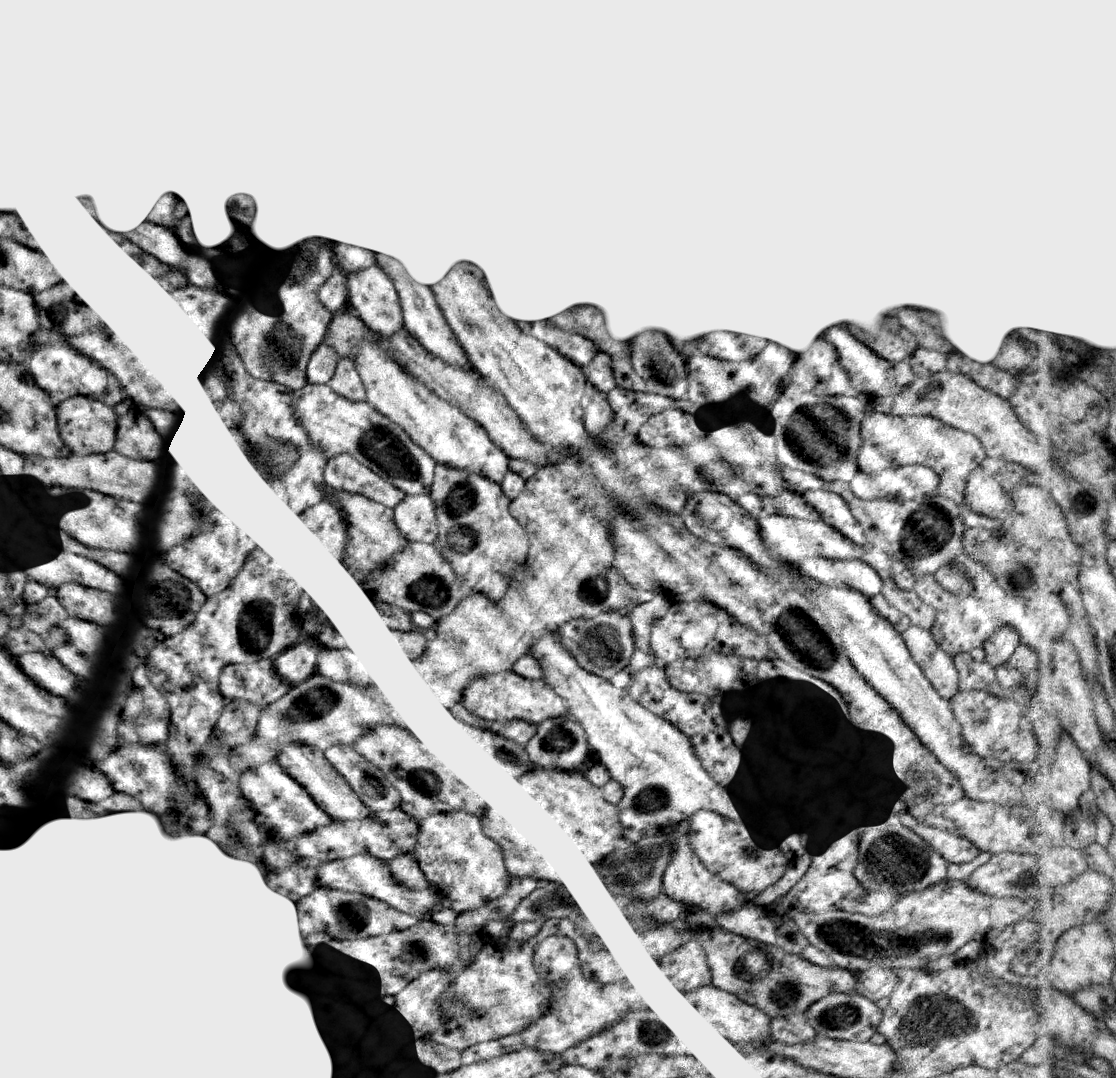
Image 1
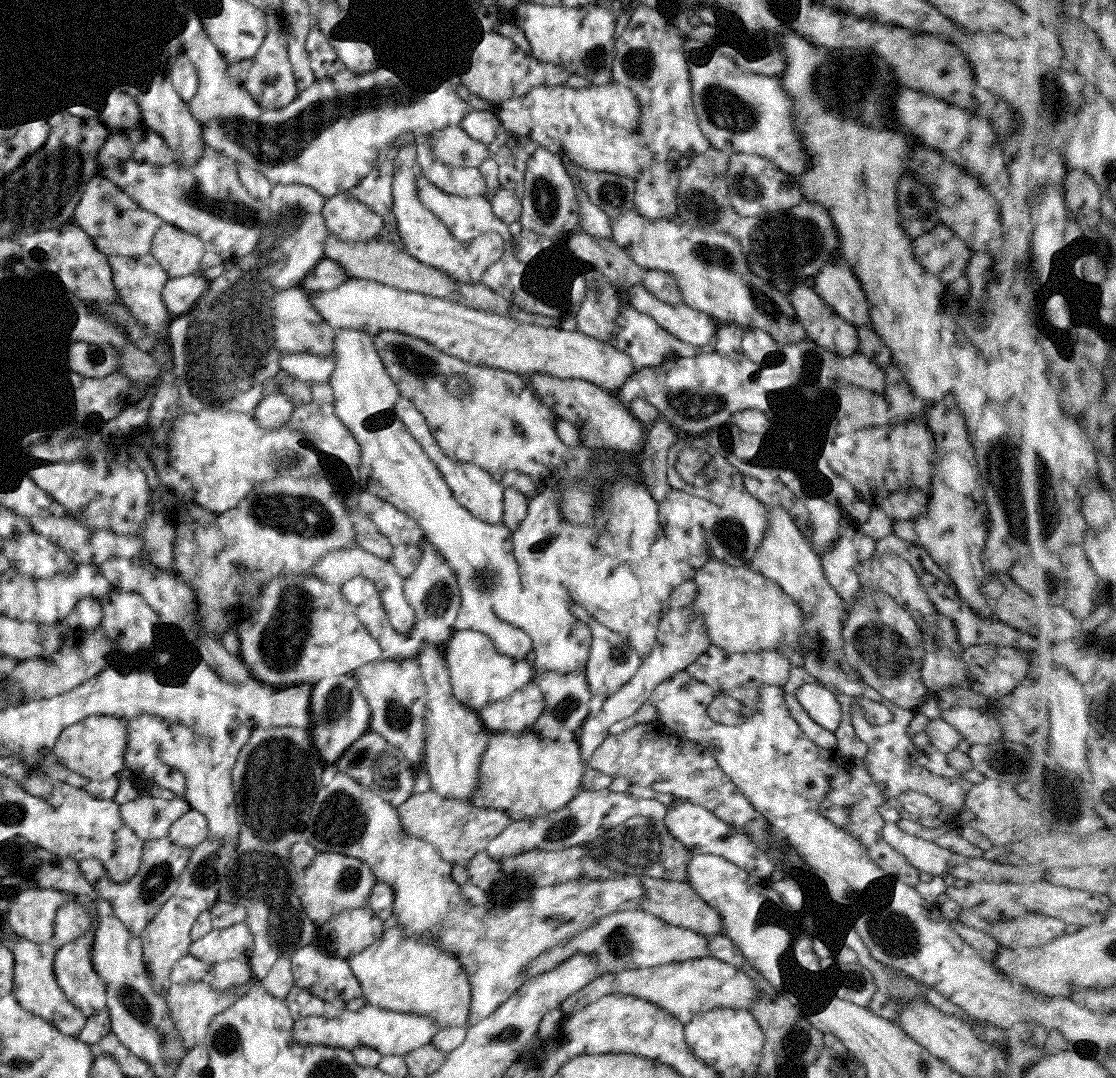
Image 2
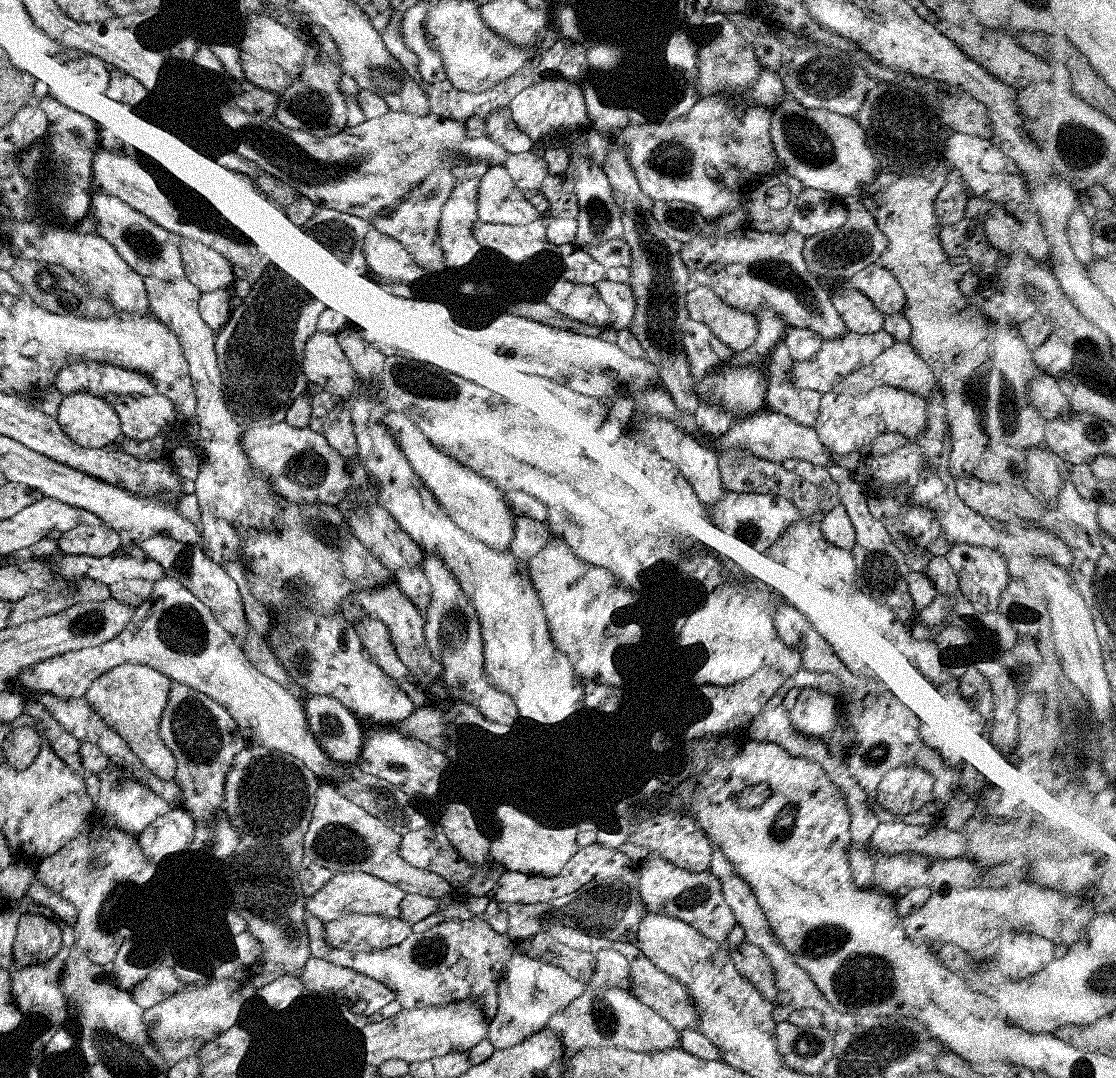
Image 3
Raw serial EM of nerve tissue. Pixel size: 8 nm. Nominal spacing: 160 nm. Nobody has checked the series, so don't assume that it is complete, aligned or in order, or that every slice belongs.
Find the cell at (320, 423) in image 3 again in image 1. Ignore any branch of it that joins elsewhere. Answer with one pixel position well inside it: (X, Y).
(346, 383)

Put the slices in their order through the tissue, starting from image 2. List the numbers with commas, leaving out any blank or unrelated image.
2, 3, 1

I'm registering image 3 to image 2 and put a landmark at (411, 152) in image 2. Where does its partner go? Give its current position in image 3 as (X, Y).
(461, 193)

